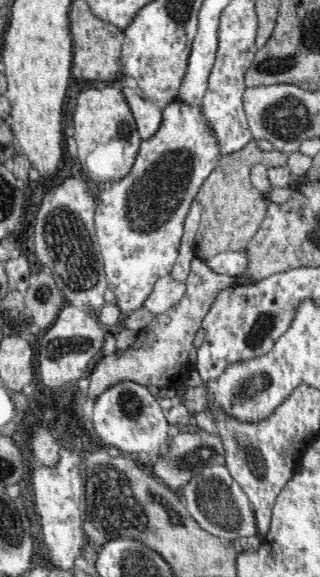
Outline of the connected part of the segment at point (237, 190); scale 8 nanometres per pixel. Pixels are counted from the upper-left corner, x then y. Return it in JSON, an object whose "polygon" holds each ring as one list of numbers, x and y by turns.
{"polygon":[[255,141,249,142,242,150,224,155,217,169,210,173,207,181,203,184,202,190,197,194,198,202,201,205,201,220,193,243,194,256,202,262,223,252,238,252,246,250,250,239,266,219,266,213,270,210,270,204,266,204,265,197,252,184,250,169,262,164,266,168,285,167,288,163,288,153,273,149,272,151,261,151]]}

